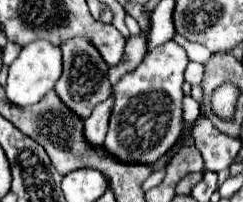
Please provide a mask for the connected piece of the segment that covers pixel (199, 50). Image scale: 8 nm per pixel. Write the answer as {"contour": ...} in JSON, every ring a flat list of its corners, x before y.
{"contour":[[176,33,176,37,172,37,180,47,184,47,186,49,186,53,188,53,188,57,192,59,192,61,198,61,198,63,206,63,210,57,212,57,212,53,204,47,204,45,200,45,200,43,190,43,188,39,184,39,182,35,178,35]]}

